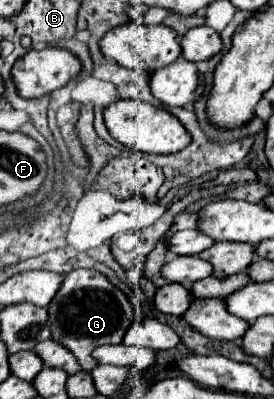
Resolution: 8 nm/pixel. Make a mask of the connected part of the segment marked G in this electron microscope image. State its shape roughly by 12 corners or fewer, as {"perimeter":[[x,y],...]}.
{"perimeter":[[74,269],[48,305],[52,339],[86,371],[122,343],[130,297],[94,269]]}

